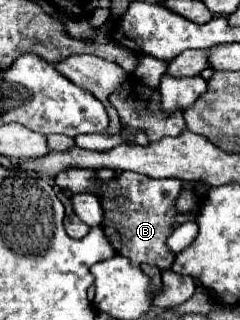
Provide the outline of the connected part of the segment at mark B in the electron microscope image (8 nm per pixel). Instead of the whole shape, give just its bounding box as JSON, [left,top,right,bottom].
[55,169,183,269]

